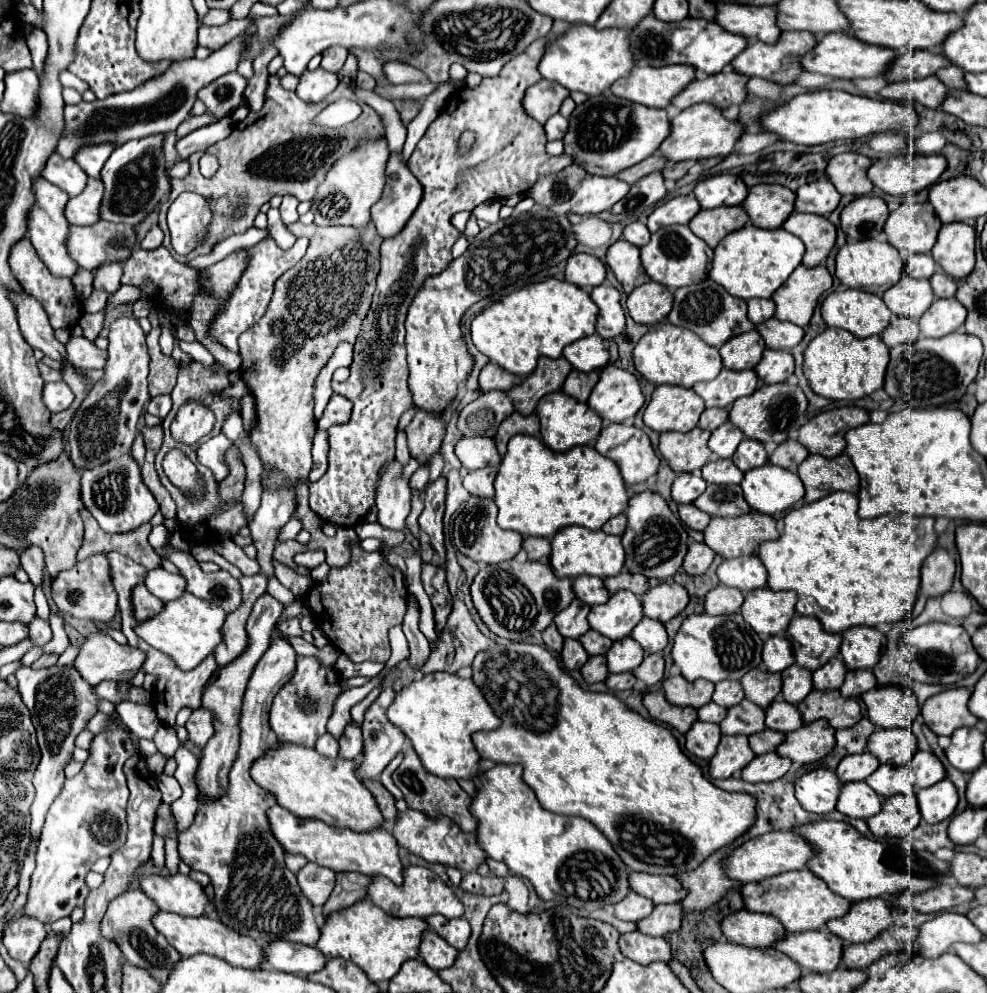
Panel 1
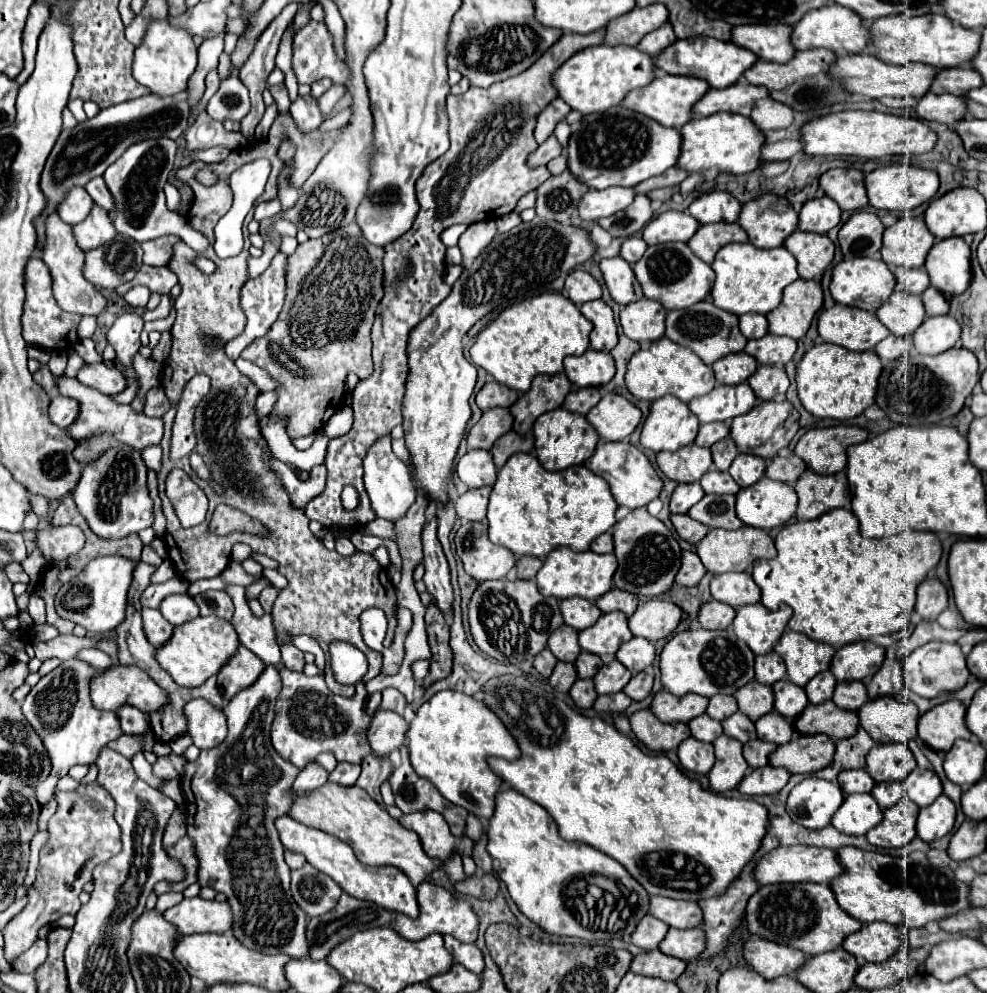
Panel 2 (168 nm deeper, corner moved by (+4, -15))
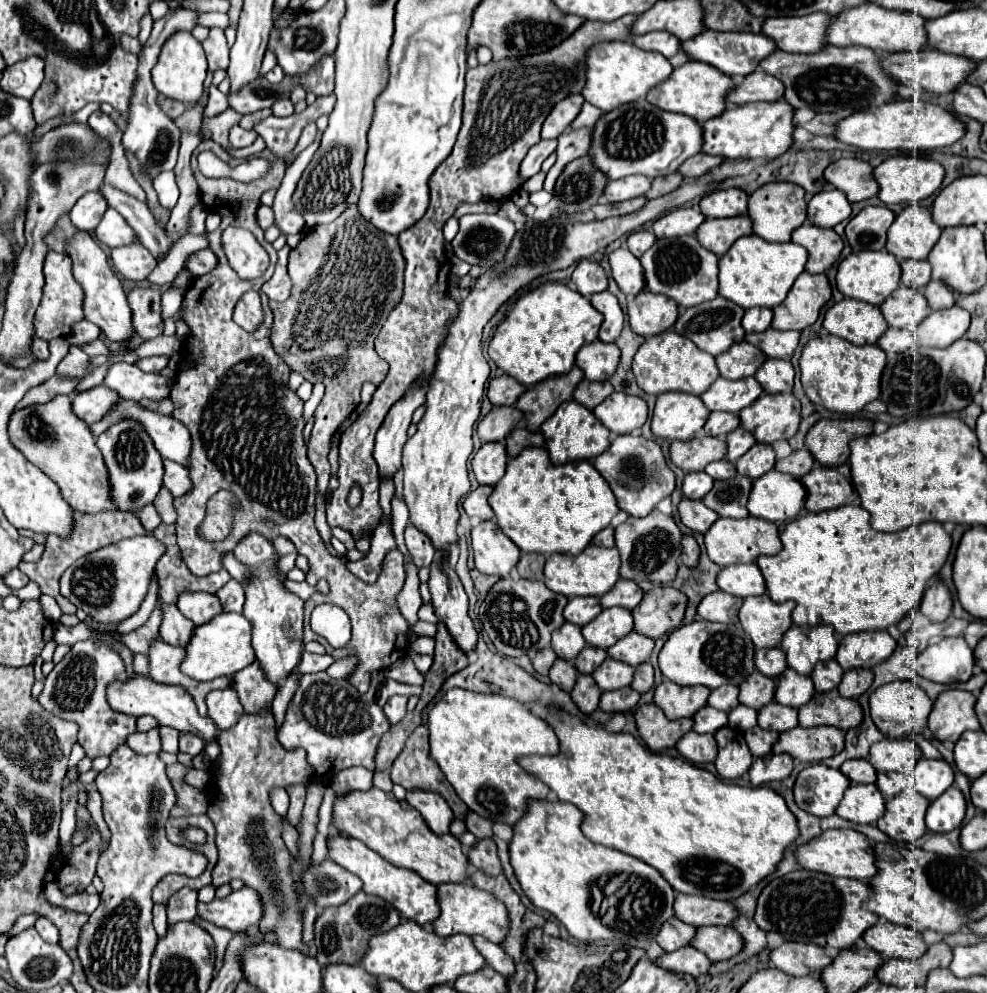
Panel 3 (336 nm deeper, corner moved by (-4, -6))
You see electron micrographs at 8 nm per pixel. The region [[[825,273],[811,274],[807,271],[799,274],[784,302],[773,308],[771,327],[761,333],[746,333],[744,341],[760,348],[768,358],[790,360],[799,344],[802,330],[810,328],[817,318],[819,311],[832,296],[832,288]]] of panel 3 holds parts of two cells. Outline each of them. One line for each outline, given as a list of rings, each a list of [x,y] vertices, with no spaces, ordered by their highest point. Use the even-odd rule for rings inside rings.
[[[825,273],[799,274],[784,302],[773,308],[771,327],[775,330],[798,330],[810,328],[819,311],[832,296],[832,288]]]
[[[769,327],[761,333],[746,333],[744,341],[760,348],[768,358],[790,360],[799,344],[798,330],[775,330]]]

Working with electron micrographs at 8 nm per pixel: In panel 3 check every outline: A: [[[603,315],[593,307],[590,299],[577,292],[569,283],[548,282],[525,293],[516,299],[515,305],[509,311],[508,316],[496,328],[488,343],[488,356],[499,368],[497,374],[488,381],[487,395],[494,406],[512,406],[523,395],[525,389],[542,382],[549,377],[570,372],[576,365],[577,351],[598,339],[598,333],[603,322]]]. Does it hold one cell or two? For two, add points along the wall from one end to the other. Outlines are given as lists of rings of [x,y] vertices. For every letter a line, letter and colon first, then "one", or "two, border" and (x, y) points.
A: two, border (501, 372), (506, 372), (526, 387)

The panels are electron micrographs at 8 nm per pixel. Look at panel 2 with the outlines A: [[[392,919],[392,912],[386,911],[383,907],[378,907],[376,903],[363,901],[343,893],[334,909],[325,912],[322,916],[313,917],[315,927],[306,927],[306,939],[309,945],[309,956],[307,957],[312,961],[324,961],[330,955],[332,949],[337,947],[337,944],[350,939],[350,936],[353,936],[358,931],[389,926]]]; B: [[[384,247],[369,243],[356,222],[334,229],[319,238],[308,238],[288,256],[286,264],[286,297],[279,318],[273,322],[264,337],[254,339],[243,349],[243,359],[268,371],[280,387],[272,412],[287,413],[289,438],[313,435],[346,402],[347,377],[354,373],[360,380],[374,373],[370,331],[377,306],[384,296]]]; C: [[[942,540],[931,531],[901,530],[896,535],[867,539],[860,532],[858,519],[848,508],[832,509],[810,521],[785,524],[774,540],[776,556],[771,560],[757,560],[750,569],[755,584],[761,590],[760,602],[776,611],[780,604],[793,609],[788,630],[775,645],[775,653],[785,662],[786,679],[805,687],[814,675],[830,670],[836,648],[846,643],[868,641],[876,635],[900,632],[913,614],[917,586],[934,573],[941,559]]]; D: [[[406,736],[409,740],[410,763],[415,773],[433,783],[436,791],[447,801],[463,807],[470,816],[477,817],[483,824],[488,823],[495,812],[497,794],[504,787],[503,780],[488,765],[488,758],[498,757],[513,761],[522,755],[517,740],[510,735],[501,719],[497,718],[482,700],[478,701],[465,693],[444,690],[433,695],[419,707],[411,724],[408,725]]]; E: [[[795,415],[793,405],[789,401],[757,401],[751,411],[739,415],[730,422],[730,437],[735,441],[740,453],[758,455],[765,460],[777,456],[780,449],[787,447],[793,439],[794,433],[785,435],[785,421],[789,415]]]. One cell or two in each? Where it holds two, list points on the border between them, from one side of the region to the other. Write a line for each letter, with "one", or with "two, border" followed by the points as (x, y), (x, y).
A: one
B: one
C: two, border (788, 630), (792, 629), (802, 632), (810, 638), (827, 642), (835, 648)
D: one
E: one

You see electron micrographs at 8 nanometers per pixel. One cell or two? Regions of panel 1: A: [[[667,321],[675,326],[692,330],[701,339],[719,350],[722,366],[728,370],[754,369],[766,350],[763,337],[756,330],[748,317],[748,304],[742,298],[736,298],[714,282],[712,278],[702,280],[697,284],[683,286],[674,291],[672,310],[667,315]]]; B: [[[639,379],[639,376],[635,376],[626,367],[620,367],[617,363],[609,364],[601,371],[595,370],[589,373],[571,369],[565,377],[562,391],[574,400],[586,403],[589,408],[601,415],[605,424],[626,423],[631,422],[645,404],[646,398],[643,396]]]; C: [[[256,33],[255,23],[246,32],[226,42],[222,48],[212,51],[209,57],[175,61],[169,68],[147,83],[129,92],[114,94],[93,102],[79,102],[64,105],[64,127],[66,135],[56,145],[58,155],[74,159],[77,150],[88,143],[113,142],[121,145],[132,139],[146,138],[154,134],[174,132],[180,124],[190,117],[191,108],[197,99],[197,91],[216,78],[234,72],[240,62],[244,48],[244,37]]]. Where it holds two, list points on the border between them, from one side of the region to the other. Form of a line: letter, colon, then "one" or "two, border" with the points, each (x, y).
A: two, border (755, 329), (733, 335), (717, 348)
B: two, border (600, 371), (592, 387), (586, 402)
C: one

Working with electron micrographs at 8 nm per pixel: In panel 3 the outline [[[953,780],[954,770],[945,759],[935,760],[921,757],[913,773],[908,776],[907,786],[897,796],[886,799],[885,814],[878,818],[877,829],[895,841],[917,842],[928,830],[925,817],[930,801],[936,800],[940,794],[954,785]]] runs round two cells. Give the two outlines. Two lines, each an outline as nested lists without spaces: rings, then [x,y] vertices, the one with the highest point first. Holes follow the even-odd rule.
[[[921,757],[908,781],[930,801],[949,789],[954,780],[954,770],[945,759],[935,760]]]
[[[908,781],[901,793],[886,799],[885,814],[878,818],[877,829],[895,841],[917,842],[928,830],[925,817],[929,804],[930,800]]]

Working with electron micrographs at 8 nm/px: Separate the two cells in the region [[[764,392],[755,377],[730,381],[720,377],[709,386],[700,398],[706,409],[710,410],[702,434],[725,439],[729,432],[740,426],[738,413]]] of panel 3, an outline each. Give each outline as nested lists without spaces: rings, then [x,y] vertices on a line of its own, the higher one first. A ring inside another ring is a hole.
[[[720,377],[709,386],[700,398],[710,411],[722,411],[738,414],[764,392],[755,377],[743,378],[740,381],[730,381]]]
[[[710,411],[707,423],[703,425],[702,434],[725,439],[727,434],[738,426],[740,426],[738,414]]]

